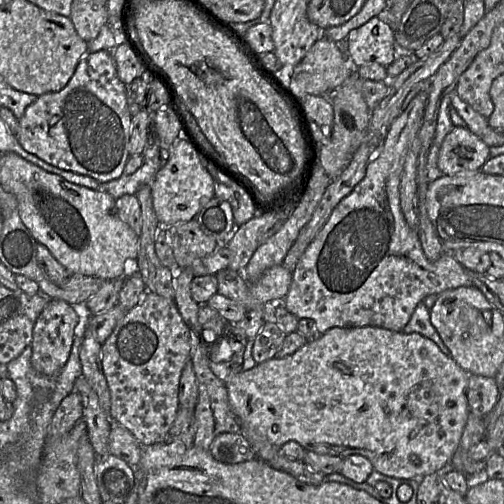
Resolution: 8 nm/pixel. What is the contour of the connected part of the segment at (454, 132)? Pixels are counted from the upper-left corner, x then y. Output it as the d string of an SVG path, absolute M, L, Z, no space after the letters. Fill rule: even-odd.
M453 127L445 136L437 165L443 175L453 176L481 170L491 157L490 147L468 128Z

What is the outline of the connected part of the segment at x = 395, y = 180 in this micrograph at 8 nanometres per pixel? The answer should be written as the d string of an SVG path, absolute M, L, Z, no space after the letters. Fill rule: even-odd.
M429 82L428 86L422 88L410 101L408 106L405 109L403 109L402 112L391 123L380 146L375 151L373 151L371 155L371 161L367 165L366 174L364 178L355 186L351 193L344 197L336 206L325 225L318 232L318 234L309 244L309 246L306 248L305 252L303 253L303 255L297 262L296 266L292 270L292 281L287 294L283 299L283 304L285 308L290 313L295 315L298 319L312 319L316 324L316 328L319 334L324 334L326 331L334 327L361 326L375 326L396 332L402 332L403 328L409 322L415 308L419 303L423 302L425 297L431 294L439 295L440 293L448 289L454 289L461 286L471 286L470 271L468 271L464 266L457 262L452 253L446 251L436 261L429 261L426 258L423 252L423 248L421 246L418 231L412 229L407 224L400 207L399 188L406 154L413 138L417 135L421 126L428 95Z

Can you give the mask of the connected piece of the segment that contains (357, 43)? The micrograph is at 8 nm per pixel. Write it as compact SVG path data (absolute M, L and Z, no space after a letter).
M377 16L351 30L346 39L357 67L369 63L387 67L395 60L394 30Z

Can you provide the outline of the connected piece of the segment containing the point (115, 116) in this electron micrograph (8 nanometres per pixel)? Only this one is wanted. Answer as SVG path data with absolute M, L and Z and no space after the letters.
M100 50L97 52L87 52L82 56L75 72L67 85L58 92L49 92L42 94L37 97L37 99L30 104L21 119L19 119L19 128L16 139L19 141L22 148L30 153L40 158L44 162L60 168L62 170L71 171L80 175L89 176L94 180L98 181L100 184L110 182L112 180L118 179L123 174L124 167L129 155L129 139L130 139L130 126L131 126L132 116L129 113L127 98L126 98L126 85L121 82L117 75L116 66L112 56L112 51Z

